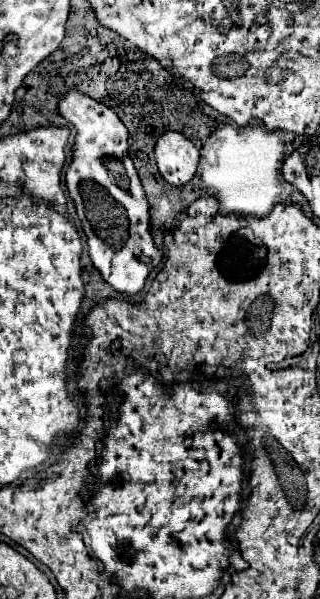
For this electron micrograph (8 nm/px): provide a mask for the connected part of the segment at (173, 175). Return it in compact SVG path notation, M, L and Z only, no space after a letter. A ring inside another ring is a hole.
M165 132L155 144L155 158L161 176L173 186L183 186L197 172L199 150L181 132Z

